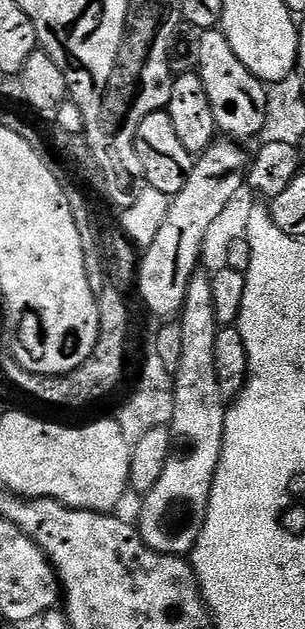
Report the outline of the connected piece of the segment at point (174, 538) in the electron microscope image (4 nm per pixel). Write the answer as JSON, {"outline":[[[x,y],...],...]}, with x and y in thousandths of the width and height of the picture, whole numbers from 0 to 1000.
{"outline":[[[643,434],[616,453],[610,477],[590,496],[597,521],[597,564],[590,587],[567,591],[574,649],[551,674],[567,695],[570,714],[551,739],[538,739],[538,752],[525,752],[525,765],[498,771],[498,777],[469,792],[469,812],[449,828],[452,846],[466,859],[502,873],[541,882],[620,884],[636,873],[636,862],[675,833],[675,811],[689,801],[695,771],[708,758],[708,746],[721,739],[721,720],[734,701],[734,669],[744,642],[721,625],[721,606],[708,606],[708,529],[718,523],[708,491],[695,486],[695,453],[689,437]]]}

